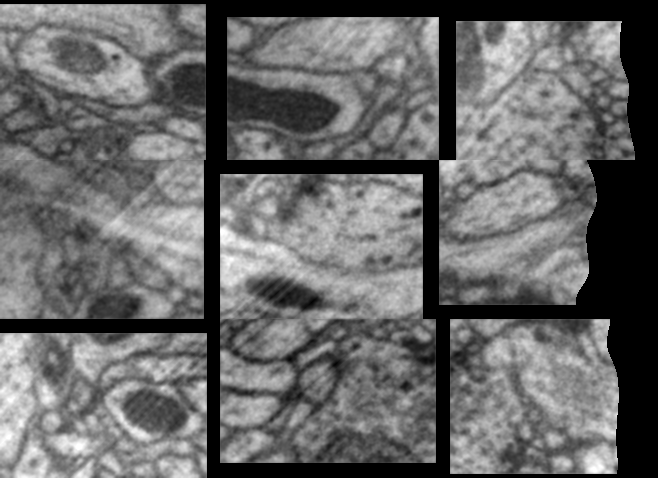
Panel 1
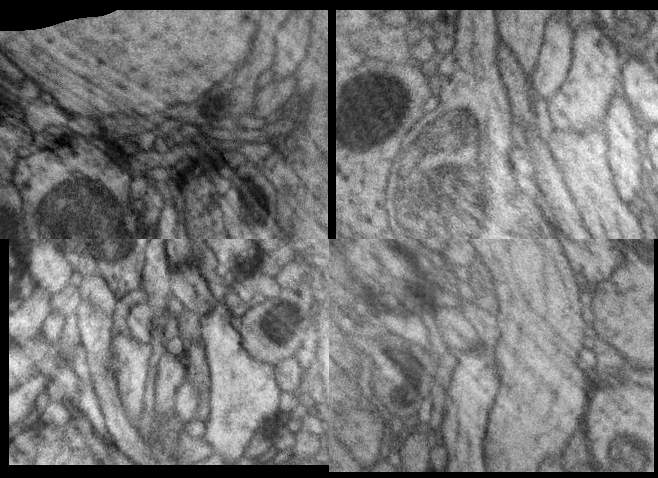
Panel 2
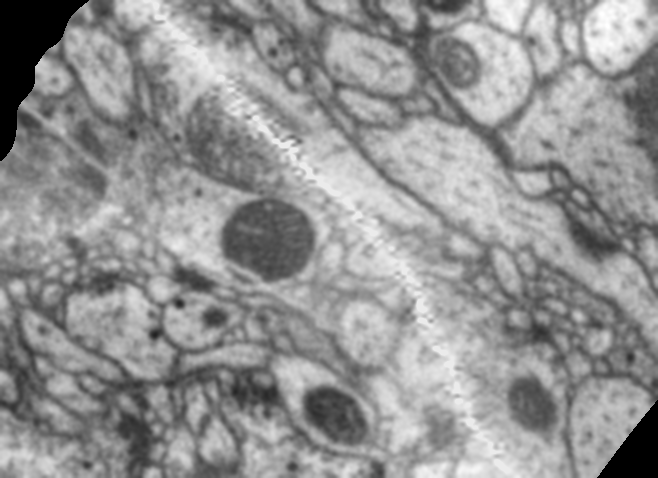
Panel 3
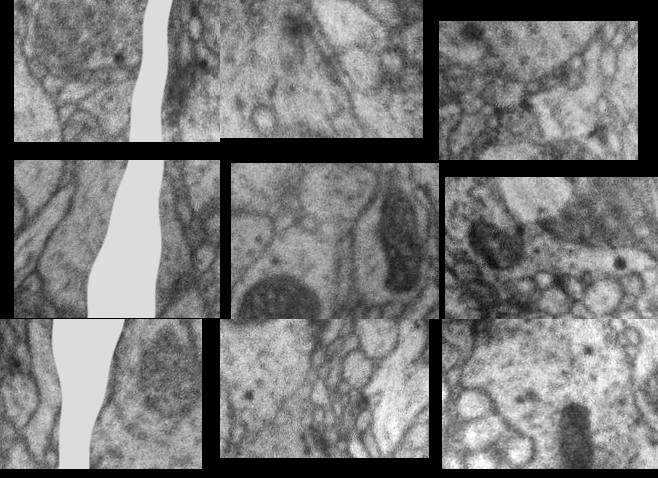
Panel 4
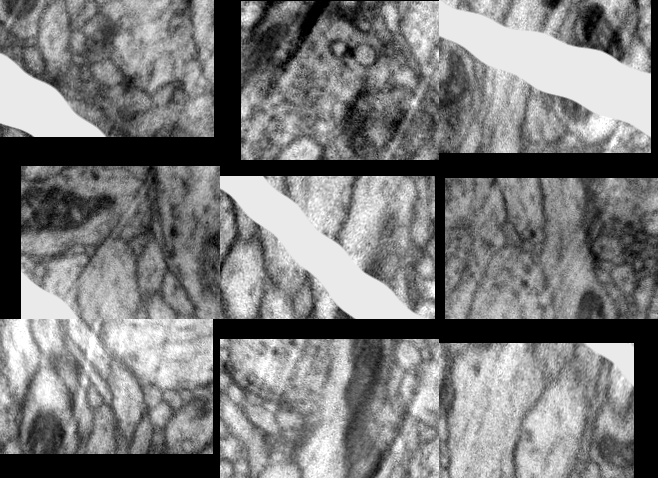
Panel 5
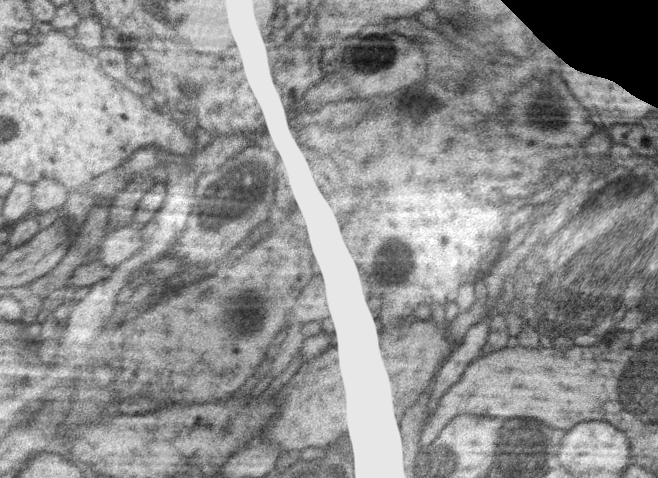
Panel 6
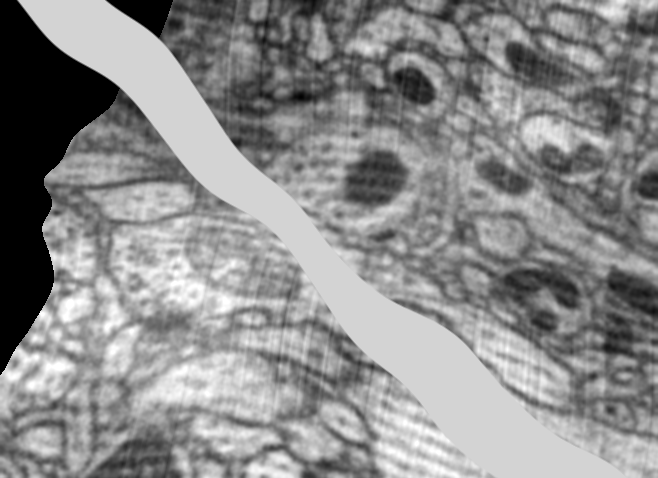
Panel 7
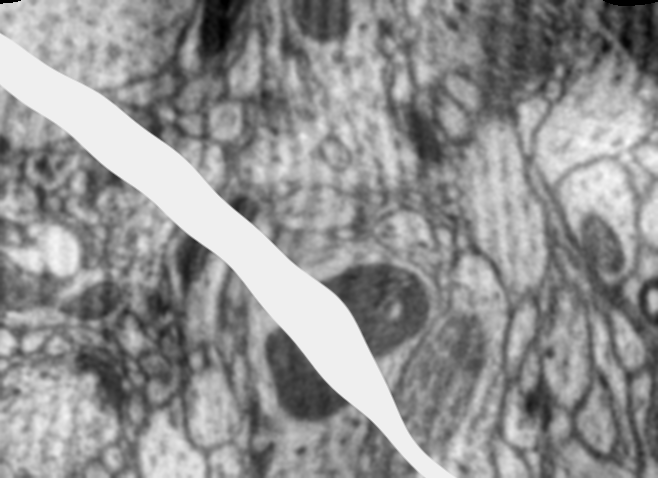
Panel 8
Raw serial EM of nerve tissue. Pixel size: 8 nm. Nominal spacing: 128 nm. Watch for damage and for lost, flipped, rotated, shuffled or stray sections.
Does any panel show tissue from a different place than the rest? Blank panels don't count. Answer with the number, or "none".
none

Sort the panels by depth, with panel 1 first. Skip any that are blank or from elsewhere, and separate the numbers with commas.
1, 5, 7, 2, 3, 8, 4, 6

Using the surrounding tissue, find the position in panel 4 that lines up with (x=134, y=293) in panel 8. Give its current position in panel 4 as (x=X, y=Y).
(x=459, y=242)

